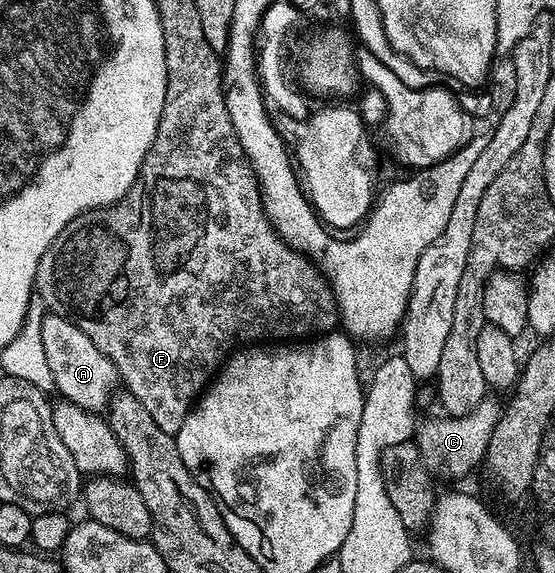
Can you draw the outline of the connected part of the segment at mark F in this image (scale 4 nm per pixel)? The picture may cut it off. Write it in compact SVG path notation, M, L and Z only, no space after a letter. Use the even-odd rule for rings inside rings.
M207 57L207 65L199 65L195 73L183 71L183 77L169 81L163 111L153 124L153 141L149 141L149 149L141 153L141 165L137 165L134 180L130 185L124 185L122 193L114 195L111 201L83 203L81 209L74 211L70 222L39 259L35 289L45 300L46 310L69 318L75 327L79 327L79 331L83 331L83 335L87 335L87 339L91 339L91 343L95 343L95 347L99 347L99 351L103 351L103 355L113 360L113 366L117 368L120 380L128 392L134 393L147 407L147 411L151 411L151 417L155 423L159 423L159 427L163 427L163 431L174 435L179 427L183 427L183 418L193 408L199 394L213 380L217 370L234 352L238 343L281 343L286 339L312 339L334 332L339 325L337 296L333 293L329 278L304 253L300 253L277 234L273 222L265 213L257 172L247 159L231 115L228 114L222 64L219 59L211 57Z

